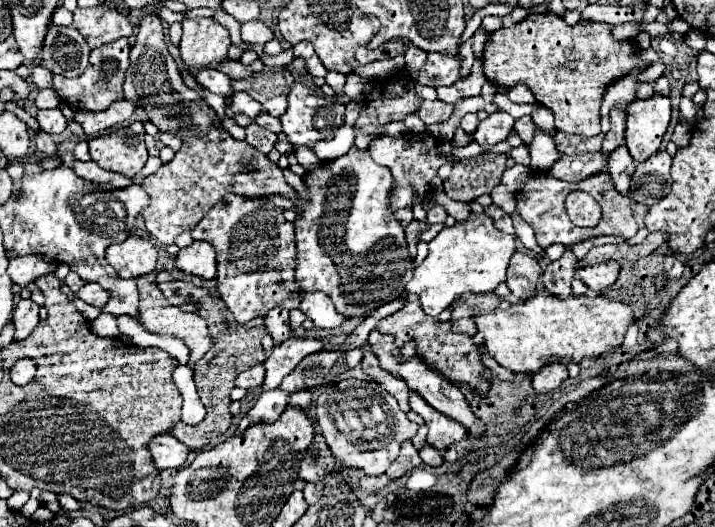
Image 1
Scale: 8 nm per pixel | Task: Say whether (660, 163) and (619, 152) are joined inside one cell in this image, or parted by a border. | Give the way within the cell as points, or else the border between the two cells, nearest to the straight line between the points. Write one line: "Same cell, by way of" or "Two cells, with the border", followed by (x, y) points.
Two cells, with the border (629, 194), (632, 175), (634, 175), (634, 171), (637, 167), (637, 164)

